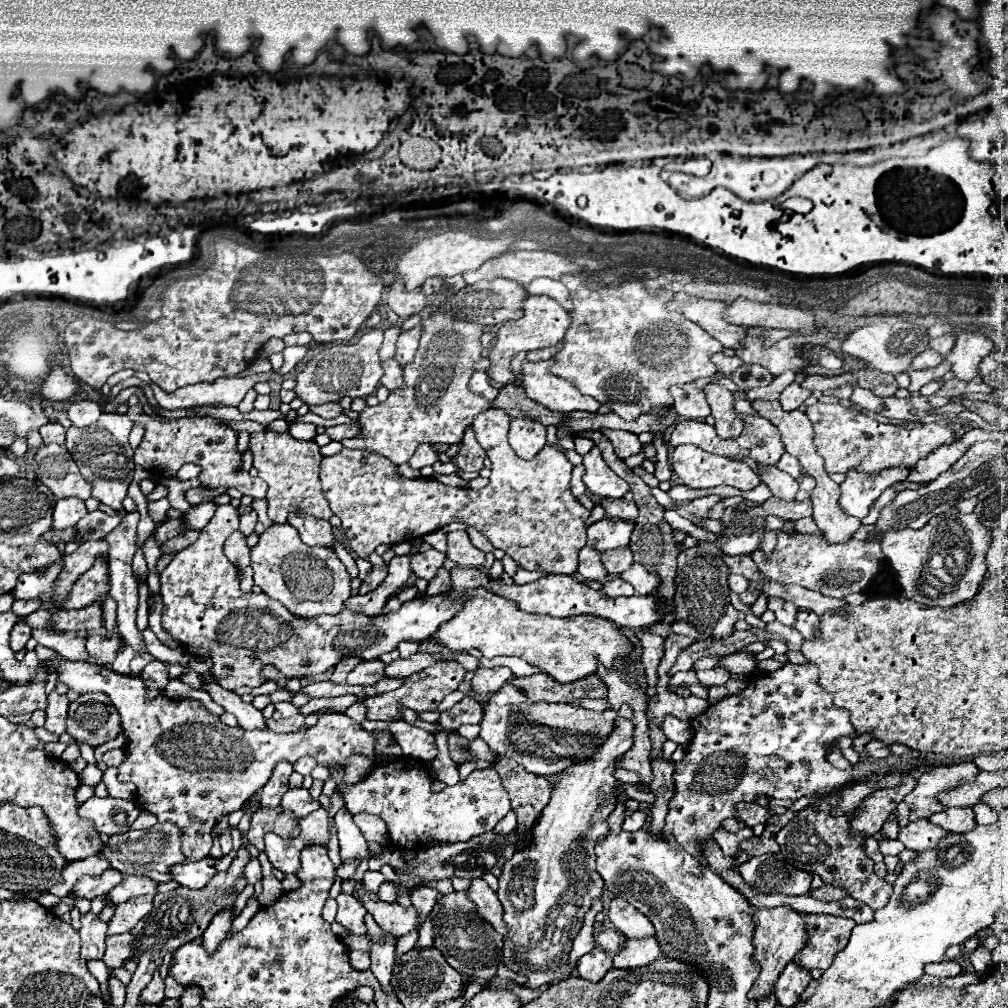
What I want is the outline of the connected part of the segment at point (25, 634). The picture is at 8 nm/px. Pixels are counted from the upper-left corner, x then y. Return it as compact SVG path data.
M17 622L13 626L13 630L11 630L11 648L15 652L21 650L21 648L25 648L25 644L27 644L29 638L31 638L31 628L27 624L23 624L23 622Z

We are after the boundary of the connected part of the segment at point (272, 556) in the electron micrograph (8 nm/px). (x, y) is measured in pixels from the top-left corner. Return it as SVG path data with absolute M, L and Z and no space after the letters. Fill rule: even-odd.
M273 524L259 536L257 546L251 548L251 568L255 570L255 584L301 618L337 614L351 596L351 578L335 550L303 544L291 524Z

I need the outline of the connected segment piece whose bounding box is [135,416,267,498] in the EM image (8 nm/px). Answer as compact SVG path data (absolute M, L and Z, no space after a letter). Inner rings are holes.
M211 416L179 418L171 422L145 422L145 434L135 450L135 464L143 466L149 474L161 478L175 476L183 464L201 466L199 482L203 488L237 488L245 496L263 498L267 484L261 478L251 478L247 472L241 472L241 454L237 452L237 432L227 428L221 420Z

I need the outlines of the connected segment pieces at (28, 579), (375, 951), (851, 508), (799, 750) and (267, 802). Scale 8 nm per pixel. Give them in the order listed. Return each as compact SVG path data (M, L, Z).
M55 562L47 566L45 572L25 572L19 576L17 586L13 588L13 598L17 600L41 600L45 608L53 606L53 584L61 572L61 564Z
M387 936L379 944L371 942L371 972L379 980L383 992L389 992L389 994L395 994L393 984L391 984L391 980L393 980L393 964L395 964L393 952L395 952L395 940L391 936Z
M889 468L879 472L877 476L867 476L861 472L847 472L845 482L841 482L841 498L839 506L845 514L863 520L869 514L871 504L879 498L879 494L893 486L899 480L905 480L909 474L907 468Z
M787 662L783 668L751 680L743 692L725 696L717 704L711 704L695 718L695 722L697 728L687 754L681 762L675 762L675 794L669 802L663 834L665 838L675 838L675 842L695 856L701 866L707 866L705 856L701 856L701 842L715 842L713 832L723 828L723 820L739 816L737 802L755 802L761 796L769 800L799 800L803 796L813 796L819 790L835 790L855 776L853 770L837 770L827 760L829 748L835 740L841 736L855 736L855 728L849 720L849 712L833 706L833 694L819 686L819 672L813 662Z
M279 762L273 770L271 780L261 788L261 808L277 808L281 802L281 796L289 790L287 778L293 772L293 766L289 762Z

